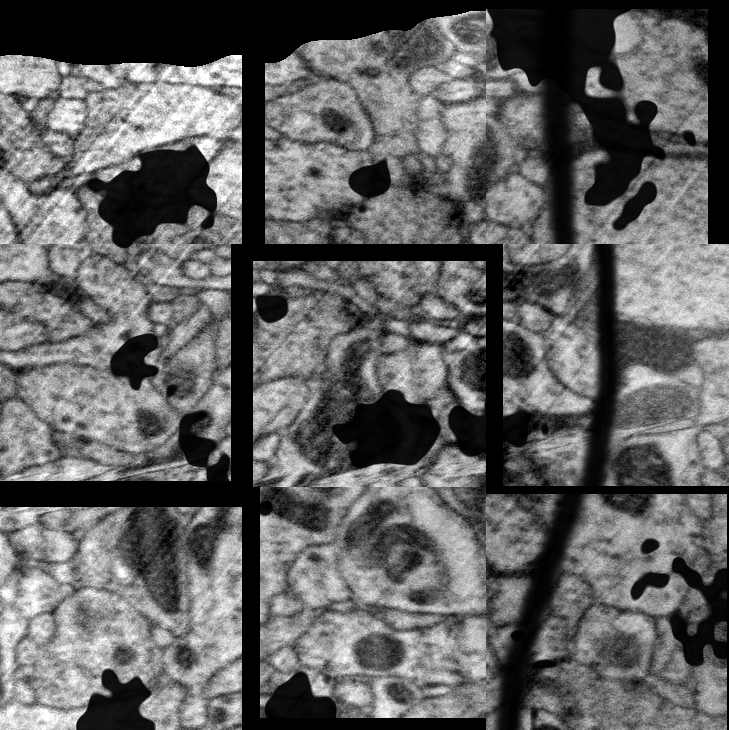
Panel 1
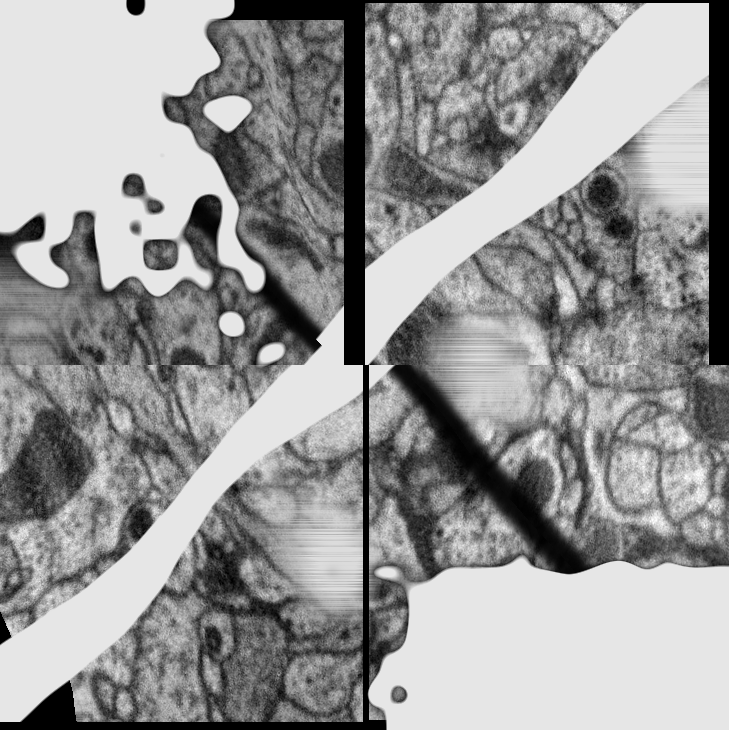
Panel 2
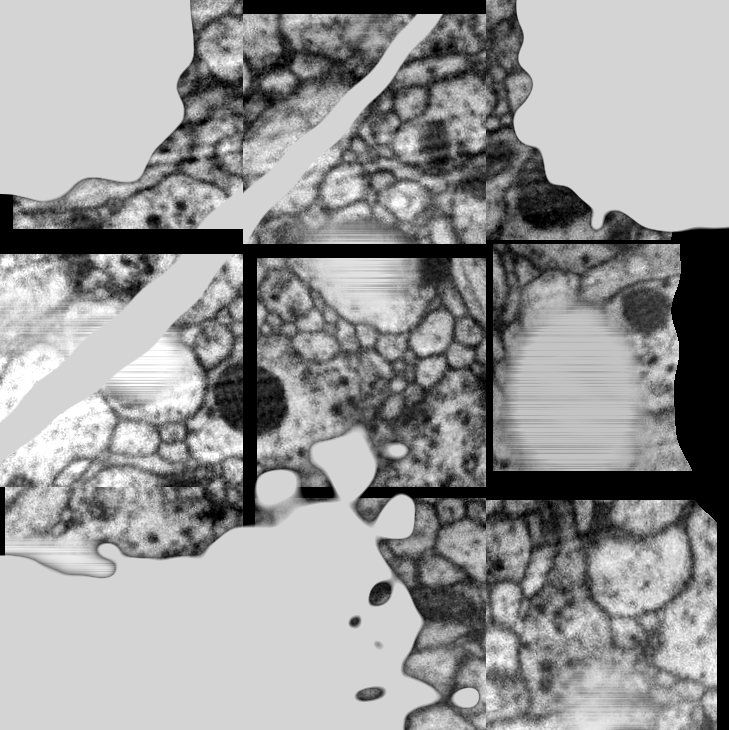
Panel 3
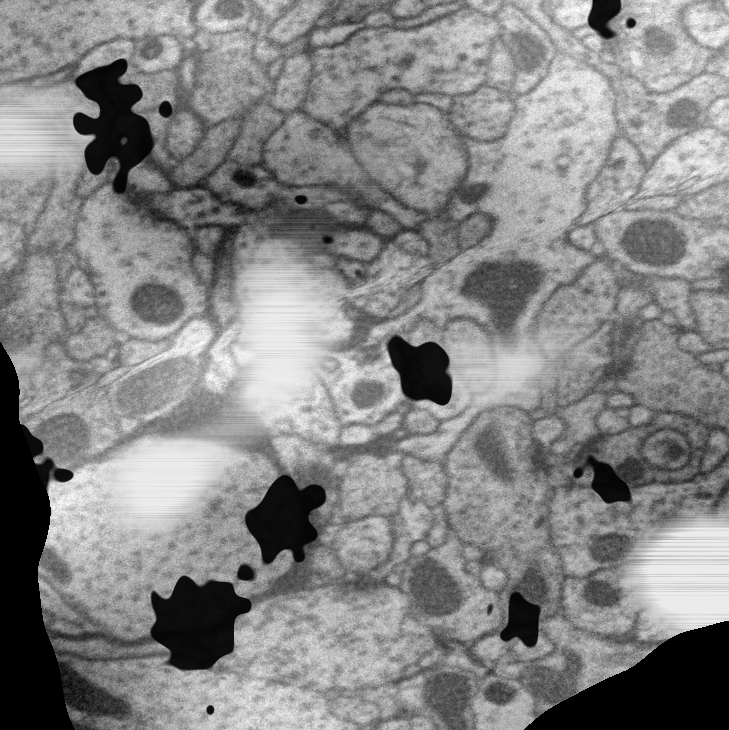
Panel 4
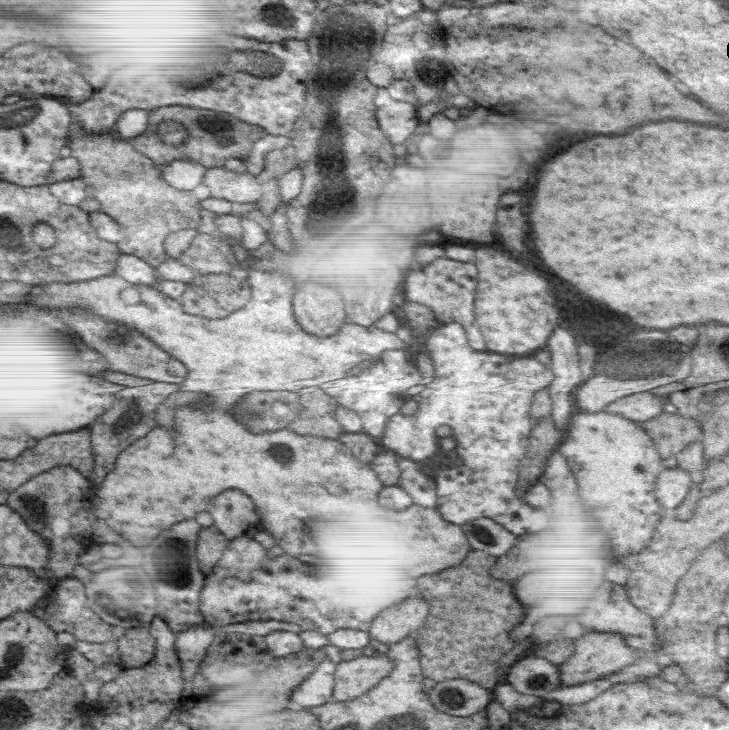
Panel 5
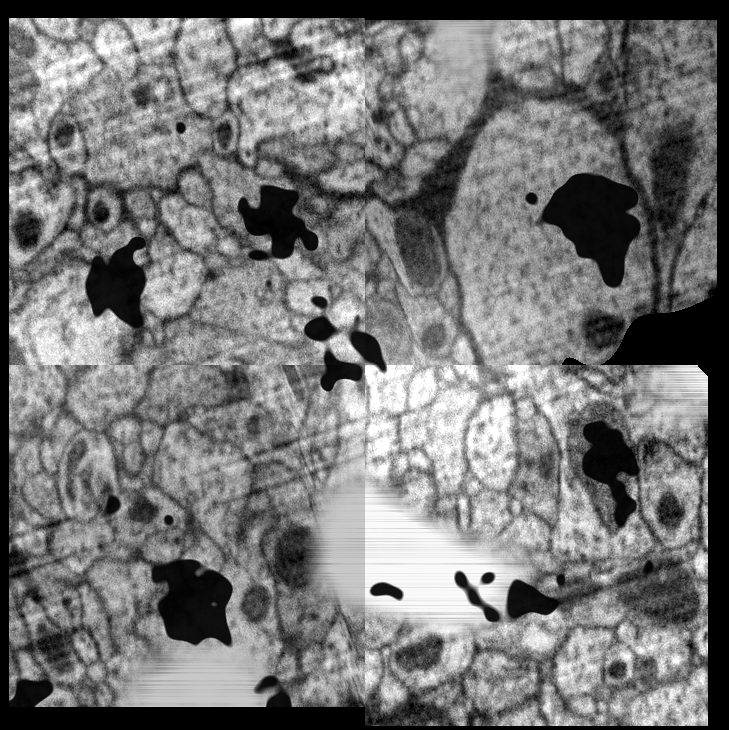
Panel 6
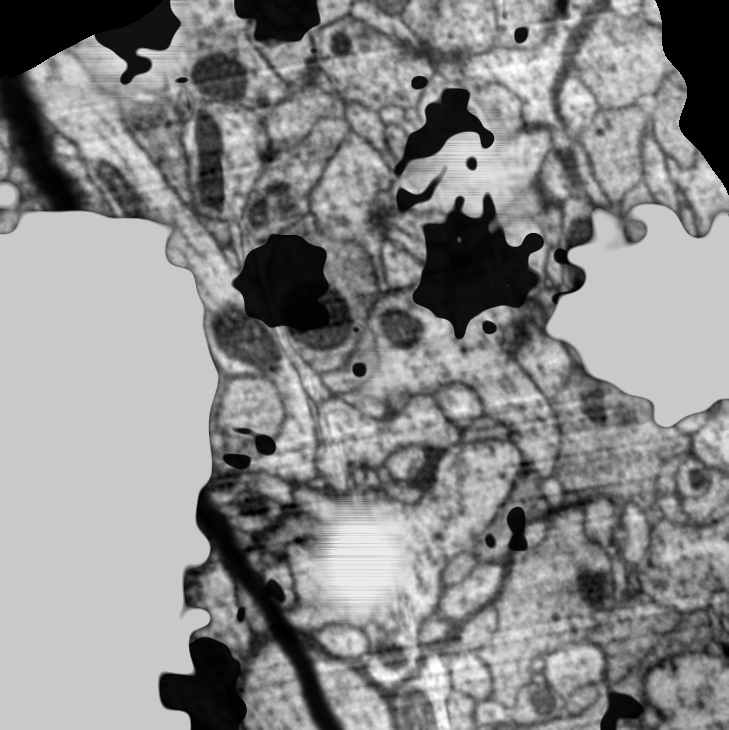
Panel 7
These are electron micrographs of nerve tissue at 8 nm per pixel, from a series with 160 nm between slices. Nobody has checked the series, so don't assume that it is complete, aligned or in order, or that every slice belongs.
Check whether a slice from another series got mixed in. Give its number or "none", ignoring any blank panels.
3

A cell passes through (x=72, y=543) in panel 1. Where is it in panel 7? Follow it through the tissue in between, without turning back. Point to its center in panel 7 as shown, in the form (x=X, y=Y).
(x=228, y=68)

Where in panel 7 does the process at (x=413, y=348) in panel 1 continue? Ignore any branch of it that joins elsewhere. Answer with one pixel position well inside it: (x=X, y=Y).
(x=251, y=409)

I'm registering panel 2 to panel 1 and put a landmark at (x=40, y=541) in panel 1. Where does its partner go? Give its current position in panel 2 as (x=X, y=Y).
(x=232, y=65)

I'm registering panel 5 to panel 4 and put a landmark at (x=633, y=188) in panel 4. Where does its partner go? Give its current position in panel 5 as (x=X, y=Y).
(x=122, y=395)

